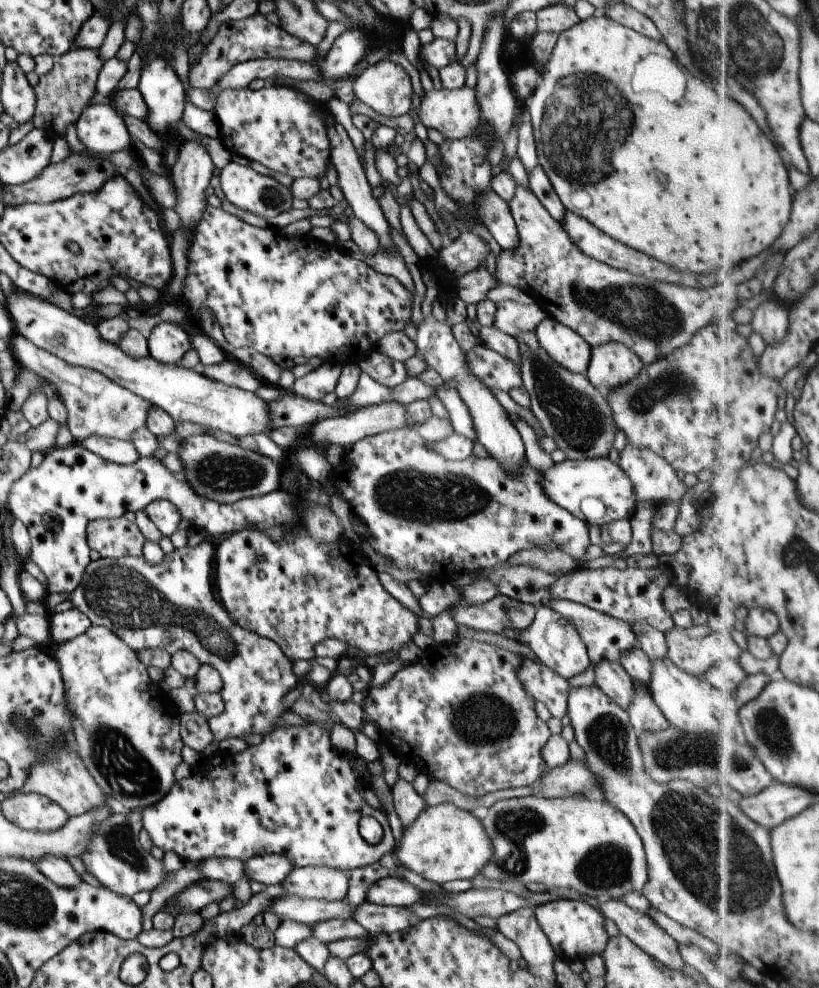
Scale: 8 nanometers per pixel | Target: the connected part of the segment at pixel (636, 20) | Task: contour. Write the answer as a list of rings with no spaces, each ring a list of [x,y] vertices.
[[[610,2],[603,12],[604,16],[612,18],[612,20],[651,38],[652,40],[659,40],[664,42],[660,30],[656,28],[656,24],[648,18],[645,14],[638,12],[635,8],[629,7],[623,2]]]

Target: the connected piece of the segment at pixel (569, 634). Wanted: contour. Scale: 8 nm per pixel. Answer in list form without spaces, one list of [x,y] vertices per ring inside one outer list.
[[[540,603],[532,624],[527,629],[518,631],[515,640],[528,646],[539,661],[566,680],[586,672],[591,664],[586,645],[576,628],[560,613],[554,612],[547,603]]]

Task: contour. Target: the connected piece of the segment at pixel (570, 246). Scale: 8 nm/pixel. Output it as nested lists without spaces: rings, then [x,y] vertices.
[[[516,182],[516,192],[508,206],[518,229],[519,242],[514,250],[501,250],[496,256],[497,278],[502,285],[510,284],[529,294],[550,317],[572,328],[592,348],[608,344],[608,341],[624,344],[646,366],[686,346],[696,332],[712,322],[713,315],[717,313],[720,301],[711,291],[700,292],[680,284],[648,280],[640,274],[612,268],[576,248],[563,225],[550,216],[530,188],[524,188]]]

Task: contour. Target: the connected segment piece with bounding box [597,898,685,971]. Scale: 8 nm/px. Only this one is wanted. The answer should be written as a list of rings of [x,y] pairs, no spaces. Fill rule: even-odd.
[[[623,898],[618,900],[606,900],[606,902],[600,902],[597,904],[597,908],[603,914],[605,918],[610,918],[622,935],[627,936],[636,946],[639,946],[644,952],[647,952],[650,956],[656,958],[661,964],[664,964],[666,968],[670,970],[683,970],[685,966],[682,956],[680,956],[680,950],[678,950],[678,943],[670,937],[662,929],[656,921],[654,921],[649,915],[639,910],[629,907]]]

